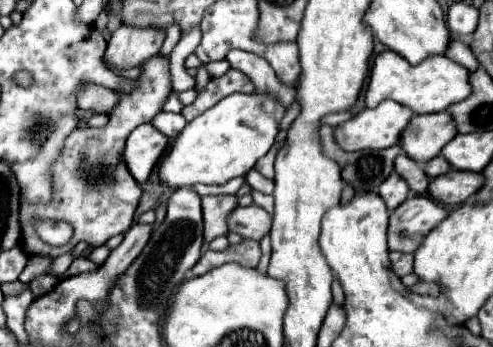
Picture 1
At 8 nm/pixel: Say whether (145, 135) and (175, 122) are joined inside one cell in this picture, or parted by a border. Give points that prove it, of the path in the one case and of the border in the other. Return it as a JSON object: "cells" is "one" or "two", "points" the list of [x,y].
{"cells":"two","points":[[150,123],[154,126],[154,129],[157,129],[159,132],[161,132],[161,134],[164,134],[168,138],[169,142]]}

